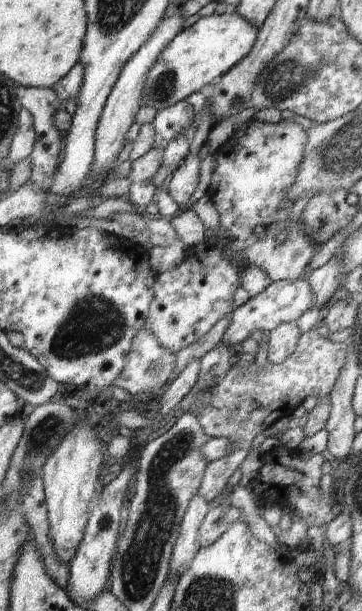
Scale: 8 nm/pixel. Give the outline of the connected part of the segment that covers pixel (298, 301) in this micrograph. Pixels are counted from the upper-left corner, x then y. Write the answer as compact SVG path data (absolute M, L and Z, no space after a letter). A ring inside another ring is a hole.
M305 280L270 281L269 287L265 291L249 298L247 302L234 309L230 324L223 334L222 345L231 348L234 344L241 344L243 340L251 336L251 333L264 330L270 332L279 324L295 322L307 308L310 308L312 301L313 294Z

